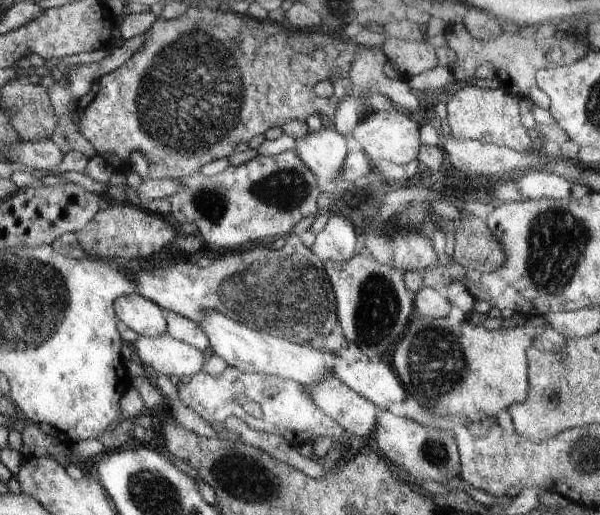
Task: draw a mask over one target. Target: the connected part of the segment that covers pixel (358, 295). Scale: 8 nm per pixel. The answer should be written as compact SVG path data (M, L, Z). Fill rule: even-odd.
M358 250L346 262L324 262L324 270L334 288L334 300L336 300L334 306L336 306L338 326L342 328L342 334L348 340L348 344L350 342L356 344L362 350L364 360L368 360L368 362L380 360L382 354L388 356L392 346L402 338L402 332L408 322L408 314L412 312L412 302L414 302L414 294L404 286L404 272L380 264L378 260L374 260L372 256L368 256L362 250Z

